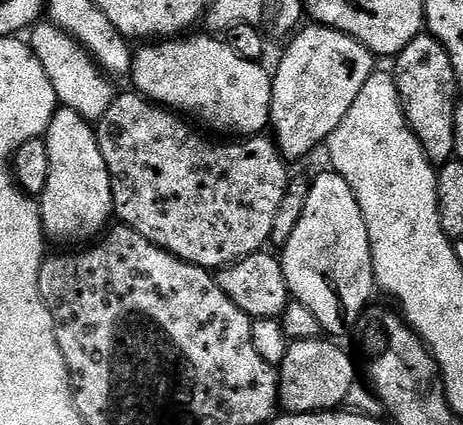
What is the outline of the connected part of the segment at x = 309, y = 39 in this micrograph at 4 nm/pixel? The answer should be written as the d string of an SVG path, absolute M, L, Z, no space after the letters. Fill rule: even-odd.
M306 26L291 39L272 74L270 130L288 160L304 158L315 146L327 143L374 72L374 55L361 42L329 26Z

